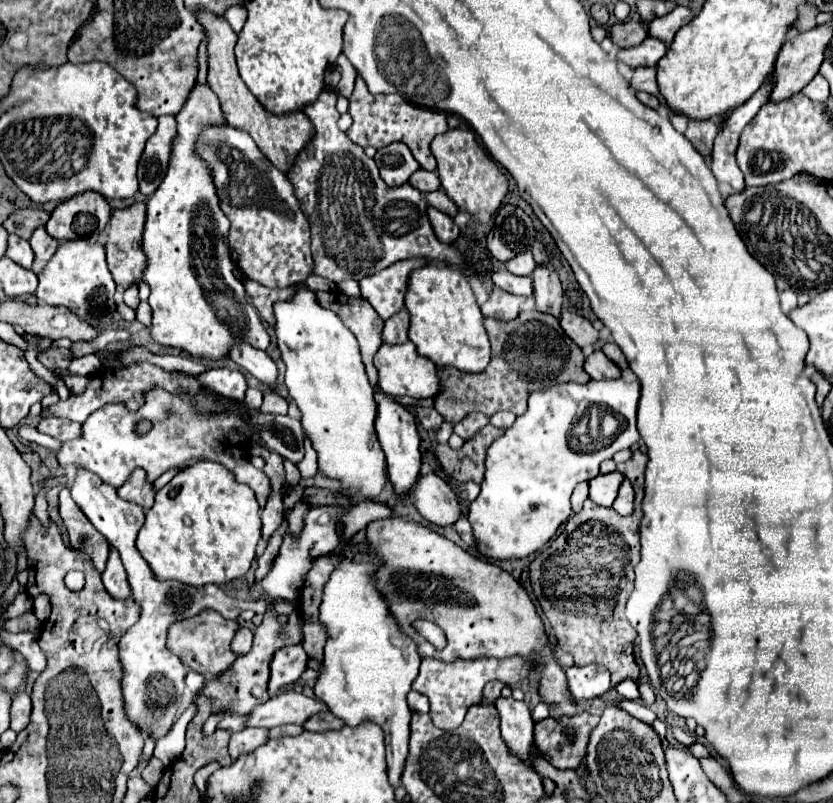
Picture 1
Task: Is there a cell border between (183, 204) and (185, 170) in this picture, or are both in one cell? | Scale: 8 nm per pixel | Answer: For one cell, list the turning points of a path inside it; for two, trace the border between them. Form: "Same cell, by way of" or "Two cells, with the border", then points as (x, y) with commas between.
Same cell, by way of (181, 187)

